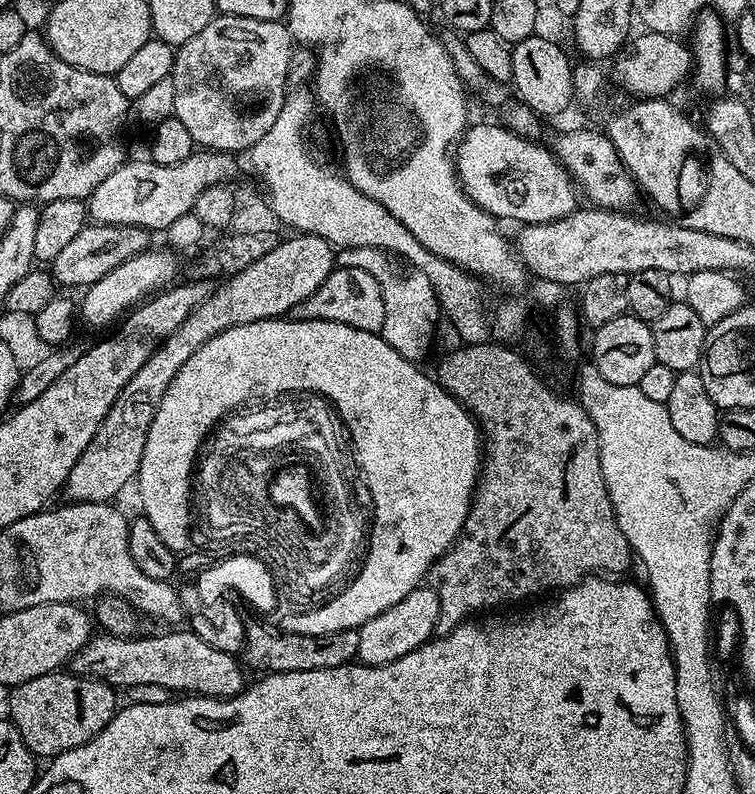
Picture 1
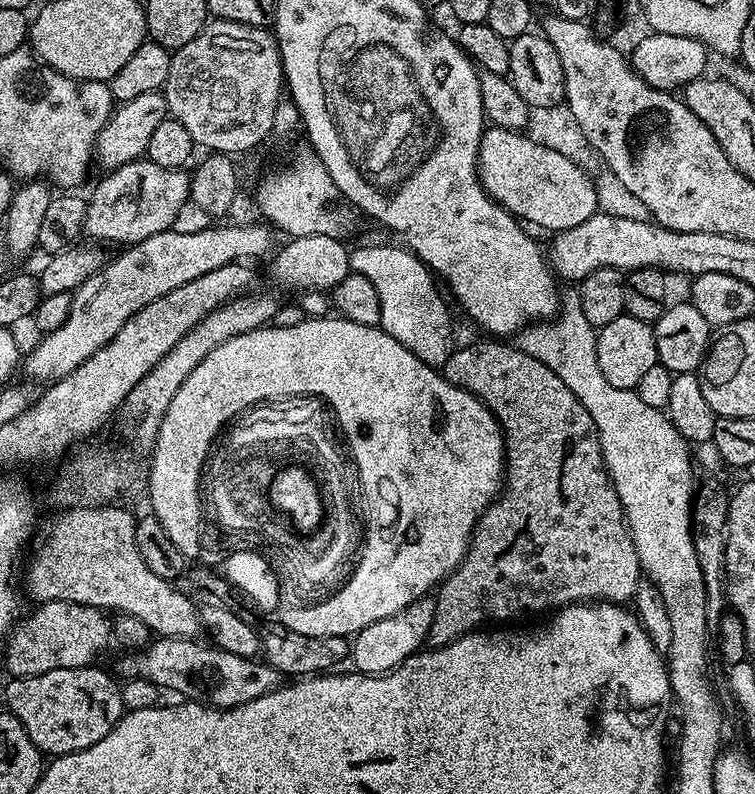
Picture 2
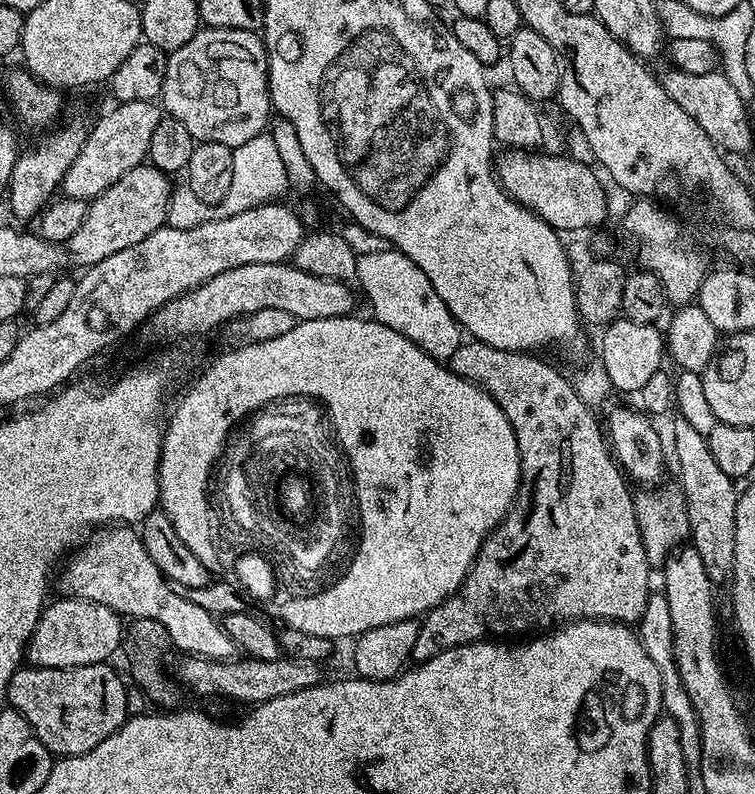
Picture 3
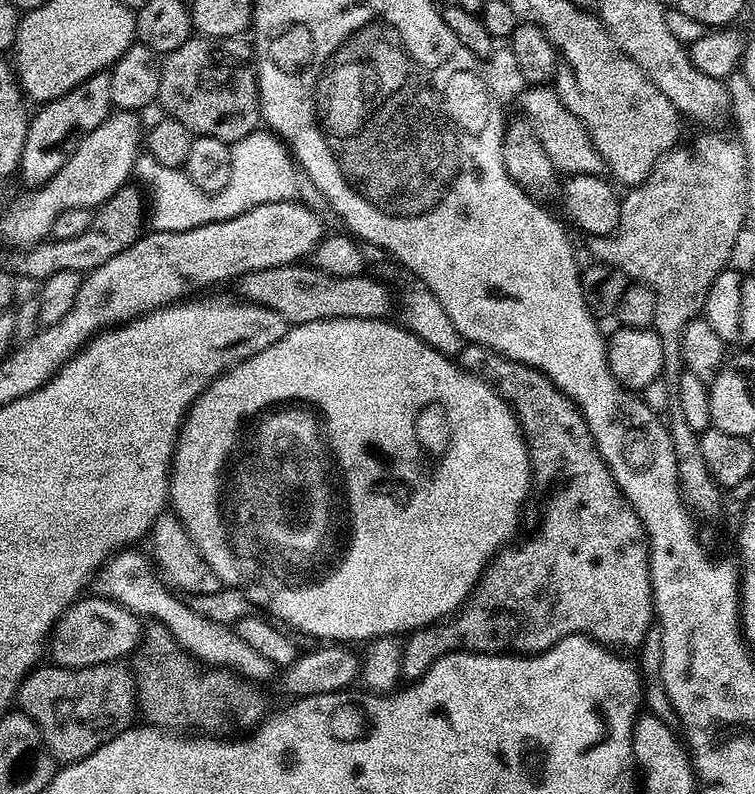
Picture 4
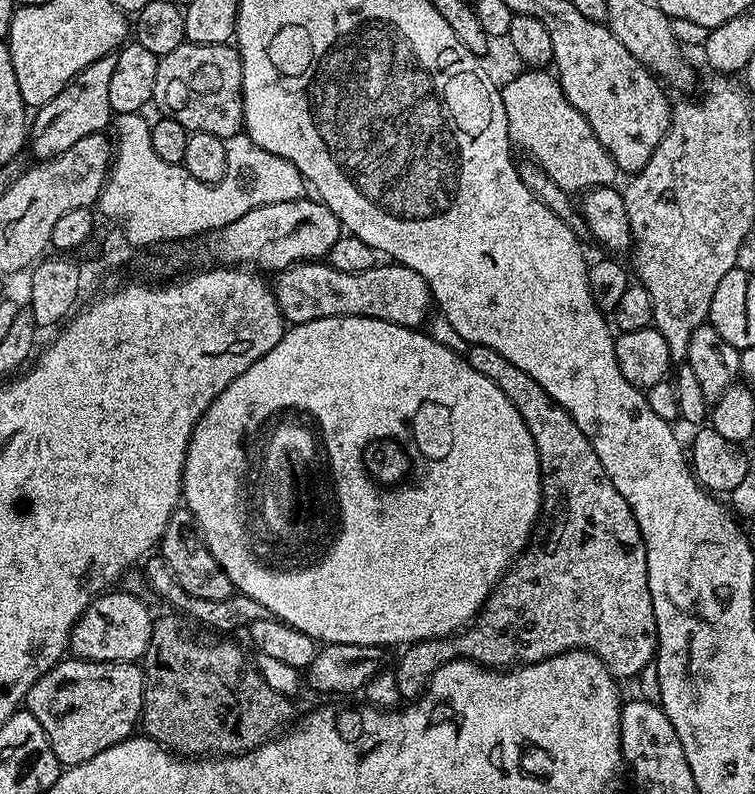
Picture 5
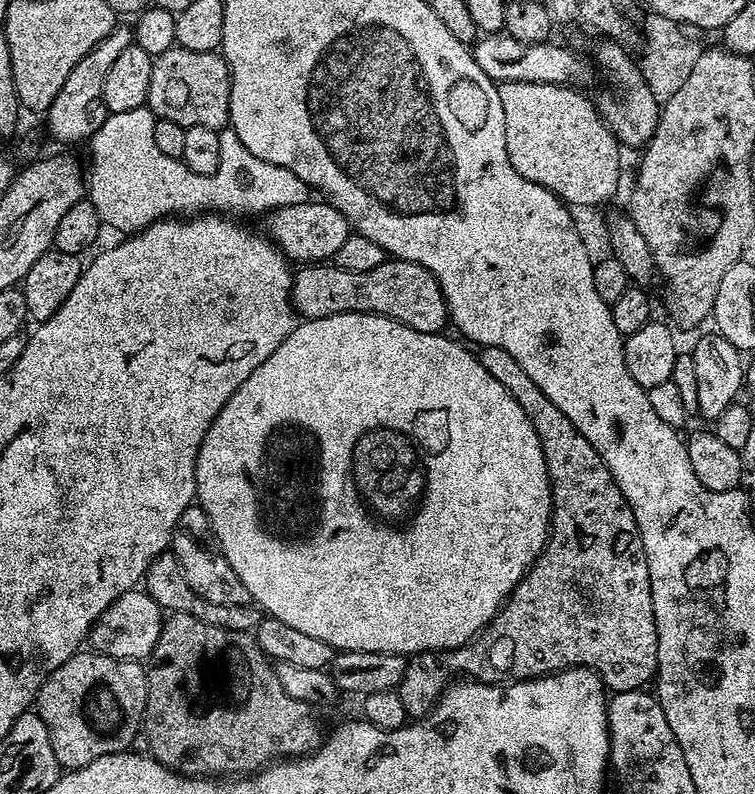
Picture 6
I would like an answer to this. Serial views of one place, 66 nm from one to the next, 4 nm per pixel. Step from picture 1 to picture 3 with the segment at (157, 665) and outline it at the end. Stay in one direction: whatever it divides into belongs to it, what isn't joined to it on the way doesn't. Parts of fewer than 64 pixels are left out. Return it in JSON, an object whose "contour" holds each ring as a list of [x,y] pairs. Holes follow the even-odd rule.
{"contour":[[[184,654],[179,659],[174,676],[187,691],[189,688],[190,691],[197,692],[200,696],[221,696],[224,700],[237,700],[240,704],[248,704],[247,706],[270,702],[279,696],[294,694],[298,690],[306,690],[310,686],[321,683],[322,680],[320,664],[291,658],[207,660],[201,656]]]}

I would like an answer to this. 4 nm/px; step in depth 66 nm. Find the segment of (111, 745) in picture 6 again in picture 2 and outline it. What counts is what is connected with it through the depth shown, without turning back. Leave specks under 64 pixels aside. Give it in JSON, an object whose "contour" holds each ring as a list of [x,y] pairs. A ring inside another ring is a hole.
{"contour":[[[97,666],[59,668],[37,676],[9,679],[4,688],[7,711],[13,712],[26,726],[30,742],[38,746],[45,757],[55,758],[71,752],[81,752],[94,742],[102,742],[124,715],[121,685],[117,677]]]}

